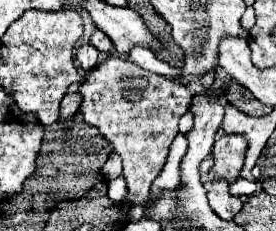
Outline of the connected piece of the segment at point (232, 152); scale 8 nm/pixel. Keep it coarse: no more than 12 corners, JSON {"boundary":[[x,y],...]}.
{"boundary":[[233,134],[217,140],[213,174],[233,182],[247,142]]}

